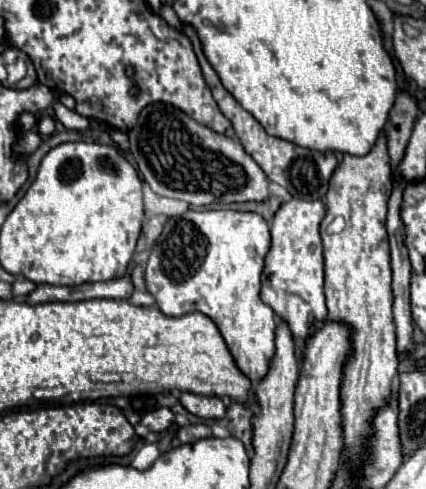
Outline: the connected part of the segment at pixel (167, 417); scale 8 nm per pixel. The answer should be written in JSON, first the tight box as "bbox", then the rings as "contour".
{"bbox":[140,407,174,431],"contour":[[[162,407],[162,409],[146,413],[140,423],[146,425],[150,431],[164,431],[174,423],[174,413],[168,407]]]}

